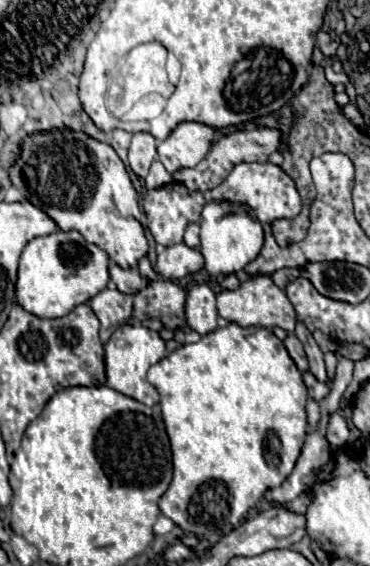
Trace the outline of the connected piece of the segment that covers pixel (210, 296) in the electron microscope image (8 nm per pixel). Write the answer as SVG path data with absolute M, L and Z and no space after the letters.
M207 284L193 286L187 292L185 316L187 316L187 326L199 332L201 336L217 328L219 316L217 316L217 306L215 306L215 294Z

